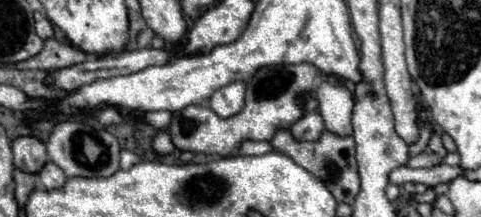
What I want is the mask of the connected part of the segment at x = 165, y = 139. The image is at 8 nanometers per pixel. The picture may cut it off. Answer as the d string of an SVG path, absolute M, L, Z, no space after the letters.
M159 131L159 133L155 135L151 147L153 147L153 151L155 151L157 155L171 155L171 153L175 151L175 147L173 147L171 137L167 135L167 131Z

